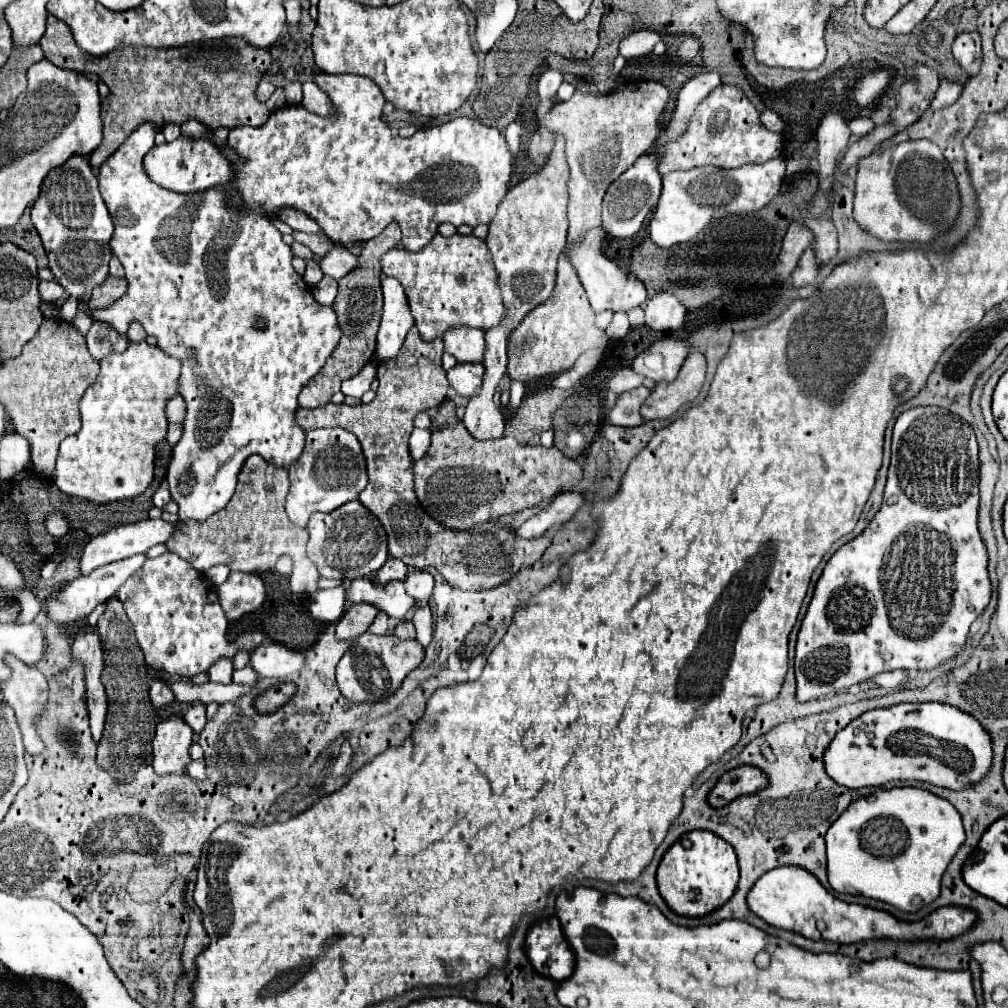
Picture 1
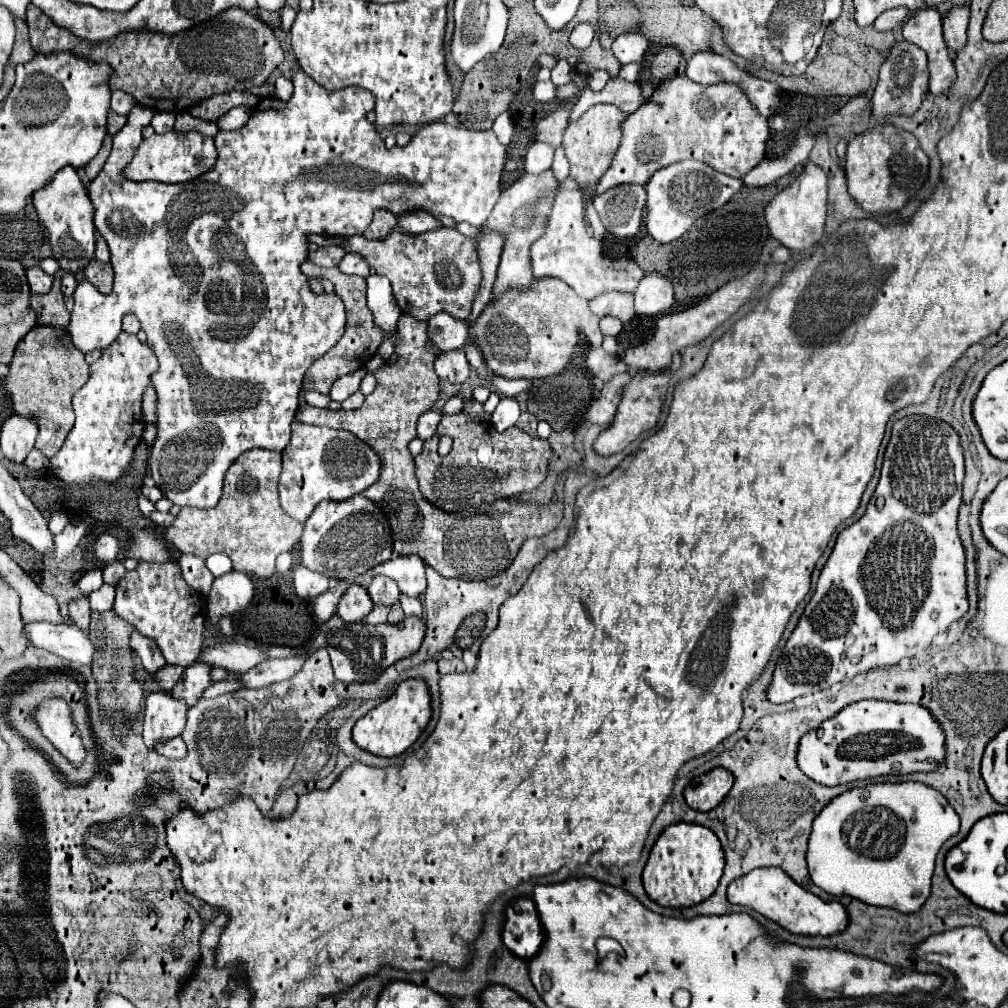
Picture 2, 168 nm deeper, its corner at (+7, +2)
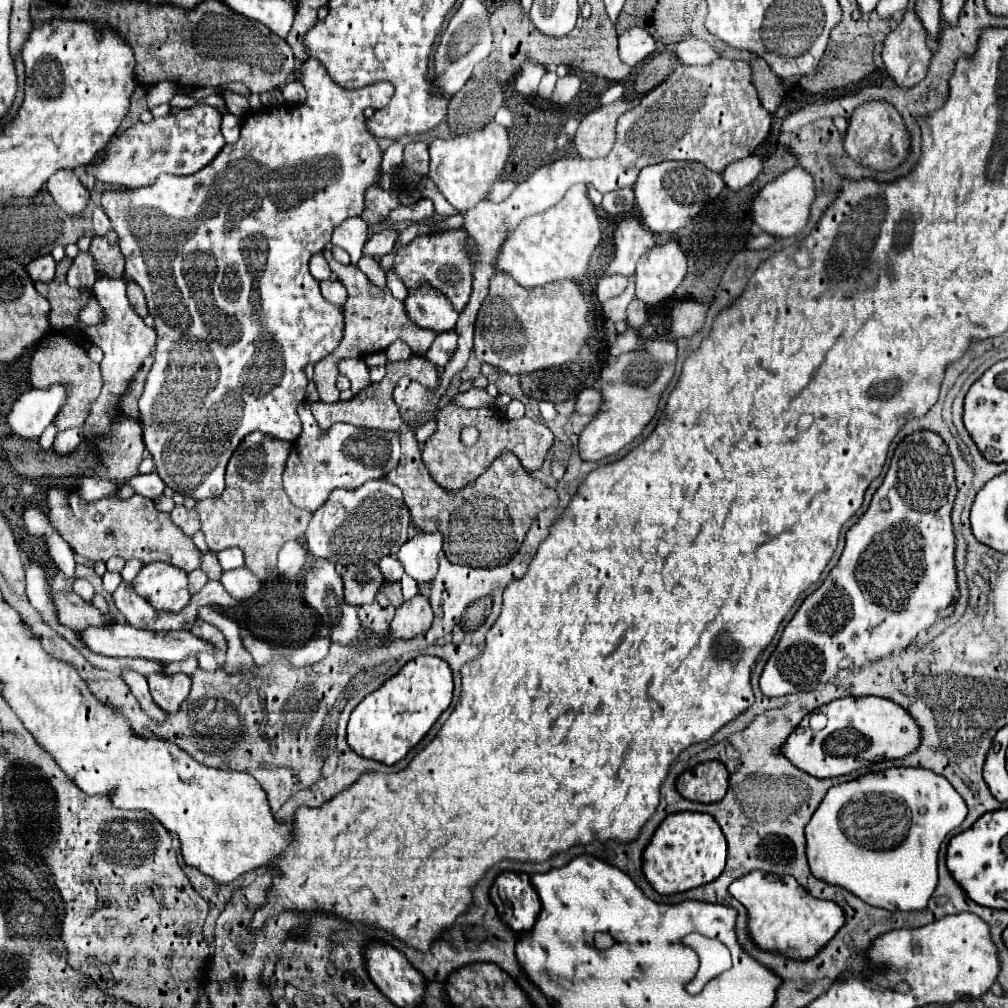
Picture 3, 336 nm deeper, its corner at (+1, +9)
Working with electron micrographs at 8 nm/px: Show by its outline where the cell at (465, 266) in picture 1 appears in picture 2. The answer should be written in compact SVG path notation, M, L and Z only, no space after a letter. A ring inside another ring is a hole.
M444 226L418 236L392 230L382 240L350 236L344 250L362 254L376 274L390 280L394 298L404 314L410 314L422 322L438 312L448 312L458 320L466 320L466 314L470 314L472 300L478 292L478 280L482 280L478 256L474 256L474 238L462 236L454 228Z

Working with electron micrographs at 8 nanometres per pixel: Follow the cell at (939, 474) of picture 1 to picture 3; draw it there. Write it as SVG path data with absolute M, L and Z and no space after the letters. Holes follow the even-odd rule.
M930 429L904 437L892 455L890 469L880 489L876 489L868 511L848 529L846 547L836 567L828 573L826 581L804 599L794 619L786 625L782 639L760 677L760 689L766 697L812 691L820 683L832 681L838 671L844 669L846 661L850 663L850 669L854 669L862 667L866 661L898 653L910 647L910 643L938 619L954 613L954 599L958 599L954 567L956 537L950 519L954 499L954 465L944 439Z

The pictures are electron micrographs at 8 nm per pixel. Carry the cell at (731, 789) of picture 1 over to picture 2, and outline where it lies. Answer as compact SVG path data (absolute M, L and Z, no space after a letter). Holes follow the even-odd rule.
M714 768L694 778L684 788L684 800L690 808L698 812L710 812L730 792L732 784L734 784L734 776L730 776L724 768Z

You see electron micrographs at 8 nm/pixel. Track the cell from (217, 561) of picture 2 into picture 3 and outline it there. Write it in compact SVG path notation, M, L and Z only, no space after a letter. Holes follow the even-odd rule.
M230 547L230 549L218 551L218 561L220 561L224 571L236 569L236 567L244 565L244 557L242 557L242 551L238 547Z

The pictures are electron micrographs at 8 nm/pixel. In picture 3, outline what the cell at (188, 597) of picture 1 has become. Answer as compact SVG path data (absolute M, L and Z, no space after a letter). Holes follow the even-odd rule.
M168 563L144 565L134 577L132 587L156 611L180 613L190 603L188 573Z

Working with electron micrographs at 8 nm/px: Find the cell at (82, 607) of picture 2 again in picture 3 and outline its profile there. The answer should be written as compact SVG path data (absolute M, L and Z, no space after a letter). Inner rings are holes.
M76 579L72 591L78 593L84 601L92 601L92 597L94 597L94 587L86 579Z

